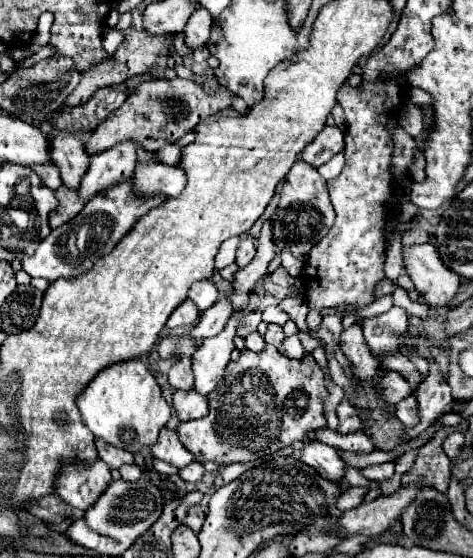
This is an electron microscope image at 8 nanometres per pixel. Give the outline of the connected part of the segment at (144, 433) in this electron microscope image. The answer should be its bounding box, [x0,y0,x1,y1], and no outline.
[77,360,171,454]

